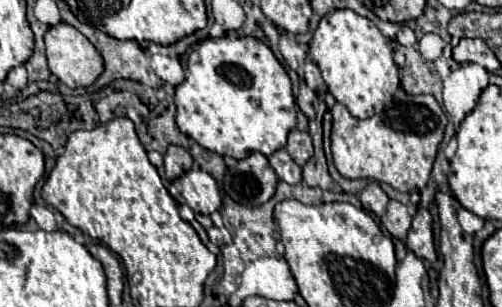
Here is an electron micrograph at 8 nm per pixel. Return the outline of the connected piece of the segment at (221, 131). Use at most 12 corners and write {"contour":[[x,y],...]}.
{"contour":[[253,36],[183,56],[177,126],[237,160],[285,148],[291,80]]}

